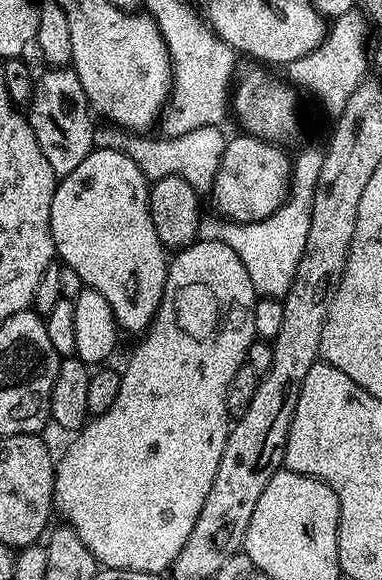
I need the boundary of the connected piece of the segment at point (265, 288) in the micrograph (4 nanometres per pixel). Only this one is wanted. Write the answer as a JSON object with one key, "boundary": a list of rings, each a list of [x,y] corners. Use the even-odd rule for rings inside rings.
{"boundary":[[[318,147],[303,149],[298,154],[297,160],[295,156],[291,164],[291,187],[288,197],[281,208],[275,210],[275,214],[250,224],[235,224],[221,218],[212,218],[213,220],[205,218],[201,221],[200,235],[204,239],[222,240],[237,251],[258,297],[283,298],[289,293],[307,238],[309,211],[313,205],[315,182],[319,178],[322,155],[322,149]]]}

